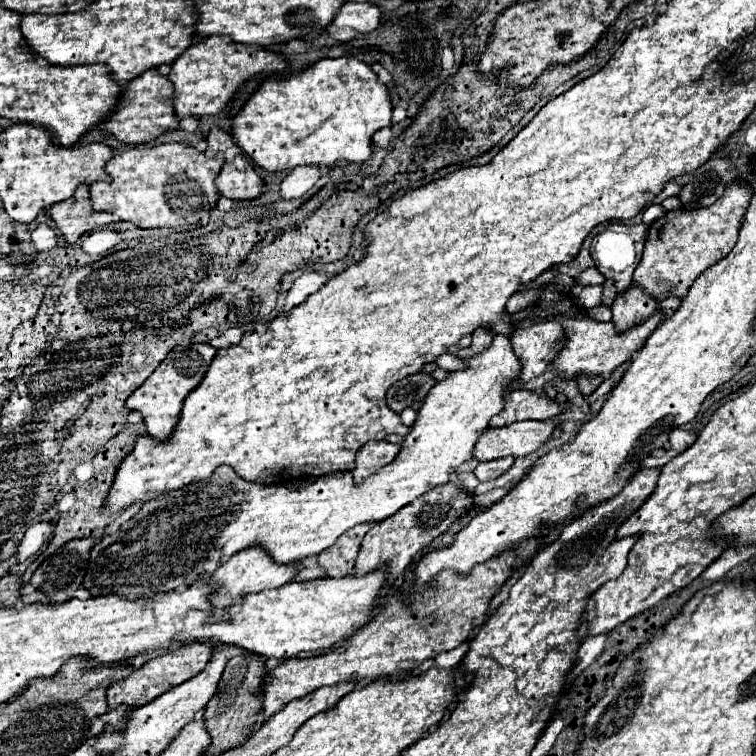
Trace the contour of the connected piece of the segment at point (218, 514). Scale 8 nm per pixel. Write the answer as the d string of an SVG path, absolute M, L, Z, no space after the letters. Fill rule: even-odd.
M493 336L491 344L465 360L463 370L449 372L443 382L437 382L411 428L411 432L405 436L401 444L399 456L369 476L363 484L355 484L351 472L333 472L327 476L317 478L315 484L309 484L301 490L289 490L285 486L267 486L267 484L253 484L247 480L241 480L233 468L223 464L213 472L209 482L195 482L189 484L189 490L185 492L185 500L181 504L169 504L169 500L157 510L157 500L143 502L141 510L127 522L121 524L121 528L111 534L103 536L99 544L93 546L87 576L83 580L85 588L93 596L101 594L119 594L123 596L125 590L137 590L137 596L147 596L151 590L141 584L157 584L157 592L181 588L181 582L187 586L209 578L225 560L229 560L235 552L249 548L249 546L263 546L277 562L299 562L311 554L319 554L335 544L335 540L345 534L349 528L361 524L361 522L381 522L389 516L393 516L399 508L407 506L417 496L433 490L435 486L447 484L449 476L467 460L473 458L473 448L481 432L489 426L489 420L493 414L499 414L505 404L507 388L513 380L519 378L521 364L519 358L513 352L511 340L507 336ZM157 522L167 522L169 526L163 534L157 534Z

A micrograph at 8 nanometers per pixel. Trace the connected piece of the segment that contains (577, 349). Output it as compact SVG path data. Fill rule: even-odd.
M579 310L577 318L555 316L555 320L565 326L567 342L565 342L565 348L559 352L559 356L553 360L551 368L553 368L553 372L563 374L565 378L575 378L581 372L611 374L615 368L623 366L625 362L631 362L633 354L637 350L641 350L641 346L649 338L649 334L663 322L663 314L655 312L653 316L649 316L647 320L639 322L637 326L633 326L631 330L625 330L625 332L617 332L613 322L595 322L595 320L587 318L587 314L583 310Z

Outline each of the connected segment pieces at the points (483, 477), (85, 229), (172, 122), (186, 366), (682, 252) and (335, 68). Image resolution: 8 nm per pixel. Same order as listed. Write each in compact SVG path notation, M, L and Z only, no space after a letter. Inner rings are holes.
M499 458L499 460L491 460L491 462L479 462L479 466L475 468L475 476L479 478L479 482L487 482L493 480L497 476L501 476L505 470L509 470L513 464L513 458Z
M81 184L81 188L77 188L73 198L69 198L61 204L55 204L49 210L49 216L53 218L57 230L69 244L75 244L83 234L89 234L95 230L105 230L115 222L115 218L111 214L93 210L91 200L89 200L89 186L85 186L85 184Z
M147 70L137 80L123 84L123 88L125 88L125 94L121 98L119 108L113 112L113 116L109 116L105 122L101 122L101 128L111 132L119 142L131 144L131 146L147 144L169 130L181 128L179 118L173 112L173 96L175 96L173 84L167 78L159 76L157 70Z
M193 344L187 350L175 348L167 356L167 360L161 362L159 368L127 398L127 408L139 410L143 414L147 432L151 438L155 438L159 442L169 440L169 436L173 434L173 428L177 426L177 420L181 416L181 404L183 404L185 396L189 396L189 392L193 388L197 388L197 384L201 384L215 354L217 354L217 350L211 344Z
M731 182L709 208L679 208L665 212L665 216L649 226L649 238L645 242L643 258L633 274L633 282L645 288L645 292L649 292L657 302L669 296L683 298L701 272L717 264L717 260L723 260L733 250L751 196L753 190L749 190L747 182Z
M325 58L285 80L269 78L247 100L233 120L233 136L257 166L269 172L289 172L297 166L327 166L337 162L367 162L373 134L391 126L393 104L385 84L357 58Z

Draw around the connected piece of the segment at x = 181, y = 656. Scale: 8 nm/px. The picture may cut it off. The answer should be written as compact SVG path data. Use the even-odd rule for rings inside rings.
M207 642L207 644L189 644L189 646L179 648L175 652L167 652L167 654L161 654L161 656L153 658L151 662L147 662L145 666L135 670L123 682L117 682L117 684L109 686L109 690L107 690L109 708L117 708L117 706L137 708L137 706L143 706L143 704L151 702L151 700L155 700L157 696L161 696L169 688L179 686L185 680L197 676L205 668L205 664L211 660L213 650L215 650L215 644L211 644L211 642Z

